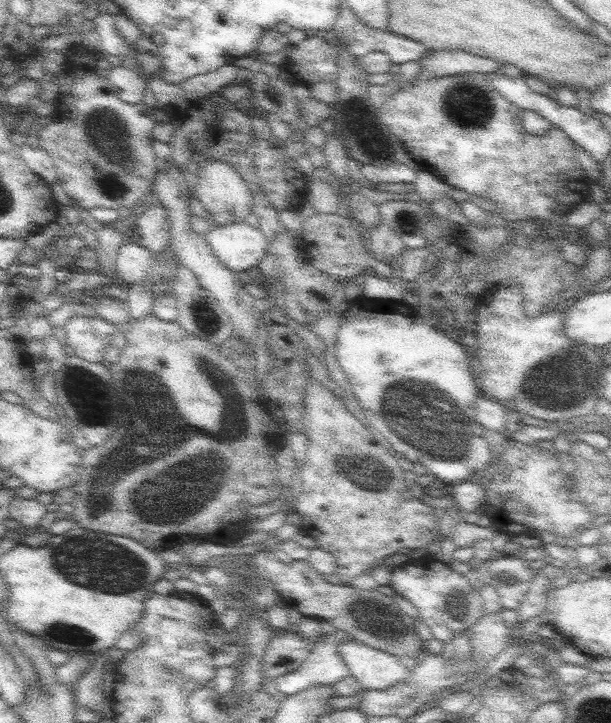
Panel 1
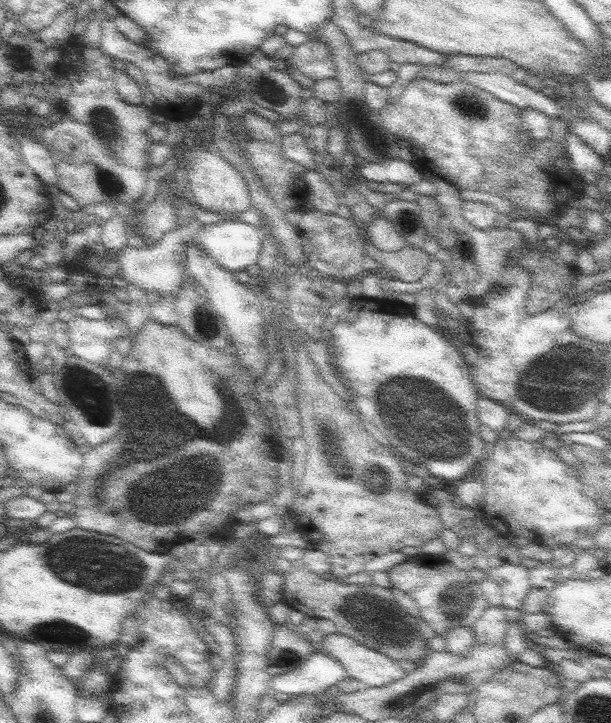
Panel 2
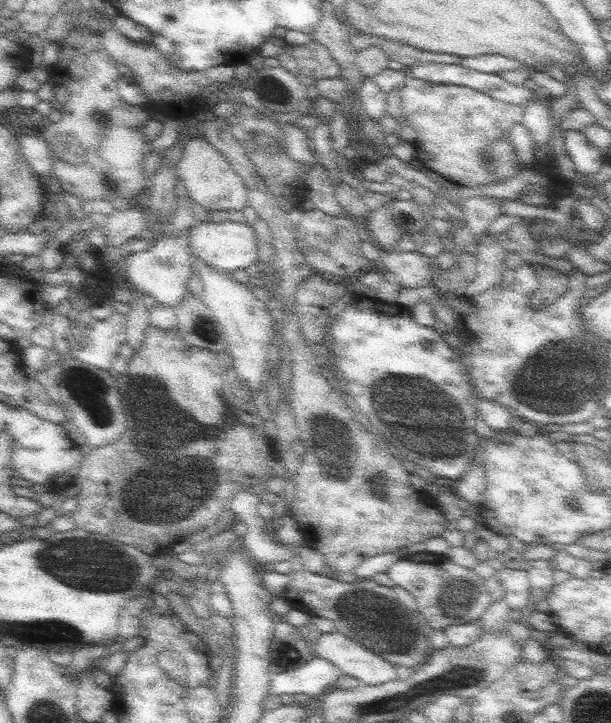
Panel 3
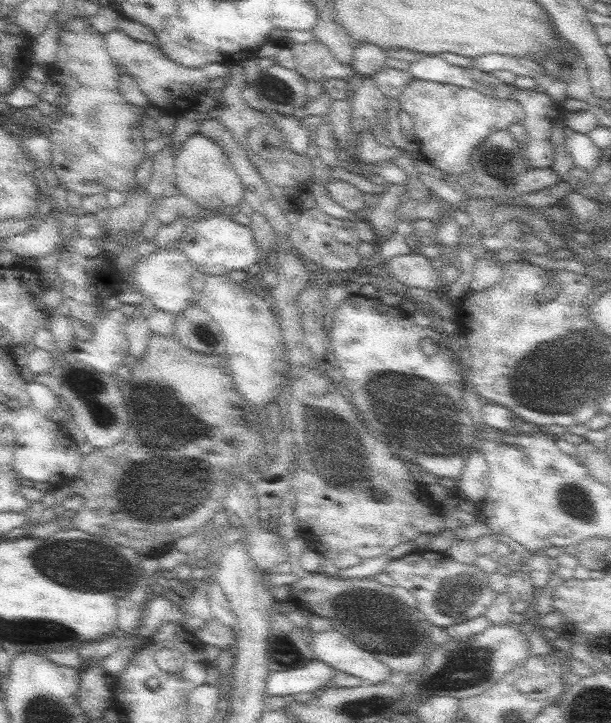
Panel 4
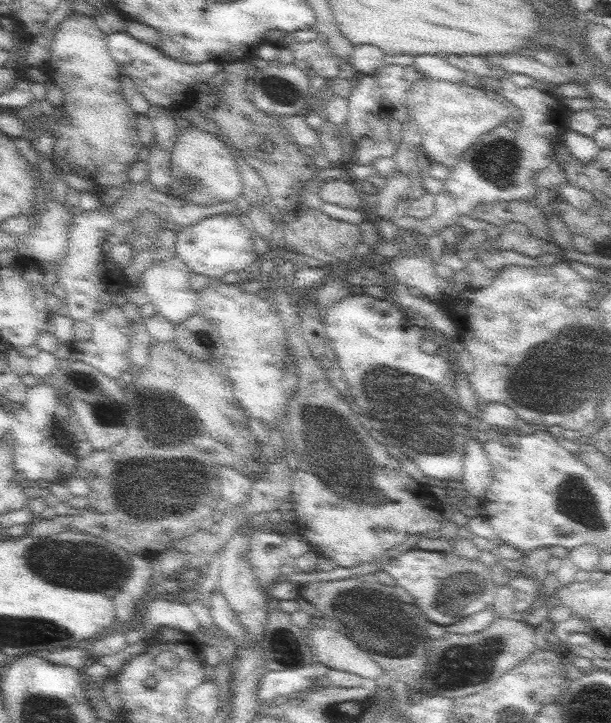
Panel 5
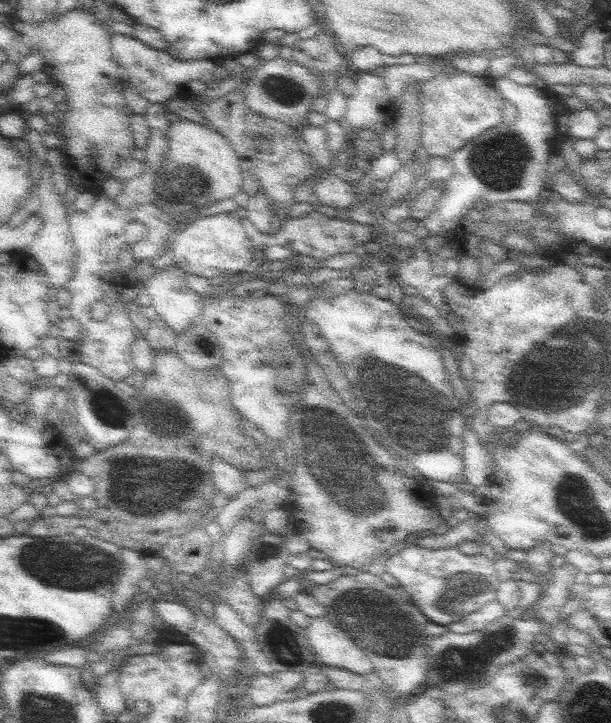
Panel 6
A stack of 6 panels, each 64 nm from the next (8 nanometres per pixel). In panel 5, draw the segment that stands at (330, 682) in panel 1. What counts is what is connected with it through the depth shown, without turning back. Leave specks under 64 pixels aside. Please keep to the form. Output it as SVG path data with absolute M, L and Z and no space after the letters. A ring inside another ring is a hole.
M321 662L311 664L309 668L297 668L297 670L271 670L265 672L259 682L257 682L257 698L259 698L259 706L271 704L271 700L281 698L281 696L291 696L293 692L301 692L305 688L309 688L309 684L319 678L325 676L327 668Z

